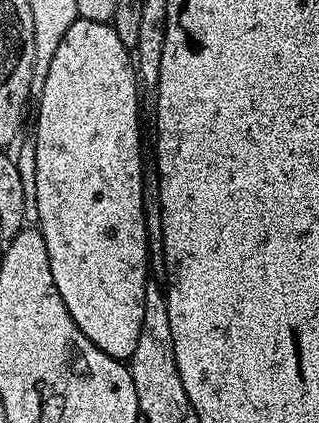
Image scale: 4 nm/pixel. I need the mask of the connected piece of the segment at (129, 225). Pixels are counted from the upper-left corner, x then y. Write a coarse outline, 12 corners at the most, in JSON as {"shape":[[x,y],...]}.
{"shape":[[77,19],[37,98],[33,212],[77,326],[130,361],[149,277],[139,96]]}

